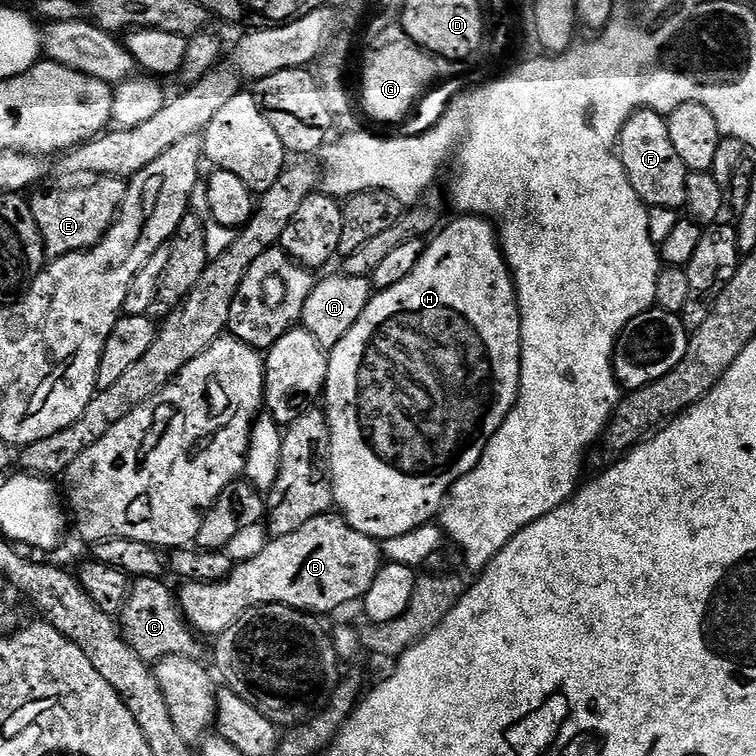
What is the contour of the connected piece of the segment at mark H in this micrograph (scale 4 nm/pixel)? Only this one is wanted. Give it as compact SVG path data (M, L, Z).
M461 215L460 220L453 222L449 228L441 227L427 241L422 258L418 258L418 266L414 266L414 270L410 270L410 275L402 278L402 282L398 282L398 286L390 286L386 290L376 292L371 302L366 306L366 310L362 310L362 318L358 318L358 322L354 322L354 326L350 326L350 334L346 334L346 338L342 338L342 342L338 342L338 346L334 346L328 352L328 377L324 383L323 403L328 403L326 407L326 415L328 425L330 426L330 446L332 454L330 463L332 465L332 495L334 497L335 507L338 509L339 515L343 516L346 523L354 526L354 530L358 530L362 534L366 534L370 539L377 542L383 542L390 538L398 538L402 534L410 534L410 530L420 528L423 524L435 521L439 517L447 499L448 491L455 486L470 470L474 470L478 463L475 455L468 456L468 451L473 454L483 452L484 445L490 442L492 435L502 426L502 422L507 418L509 412L516 405L516 393L518 391L518 381L520 379L520 308L516 305L516 282L512 278L512 271L508 269L508 261L504 259L504 251L500 248L498 232L489 221L479 216Z

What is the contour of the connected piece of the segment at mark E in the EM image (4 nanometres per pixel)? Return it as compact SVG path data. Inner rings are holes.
M101 176L84 183L92 184L84 184L81 188L41 187L36 190L41 192L31 193L32 213L44 243L45 257L55 258L71 252L85 252L88 248L93 248L104 233L110 230L110 226L116 223L120 207L126 198L127 183L118 176Z

